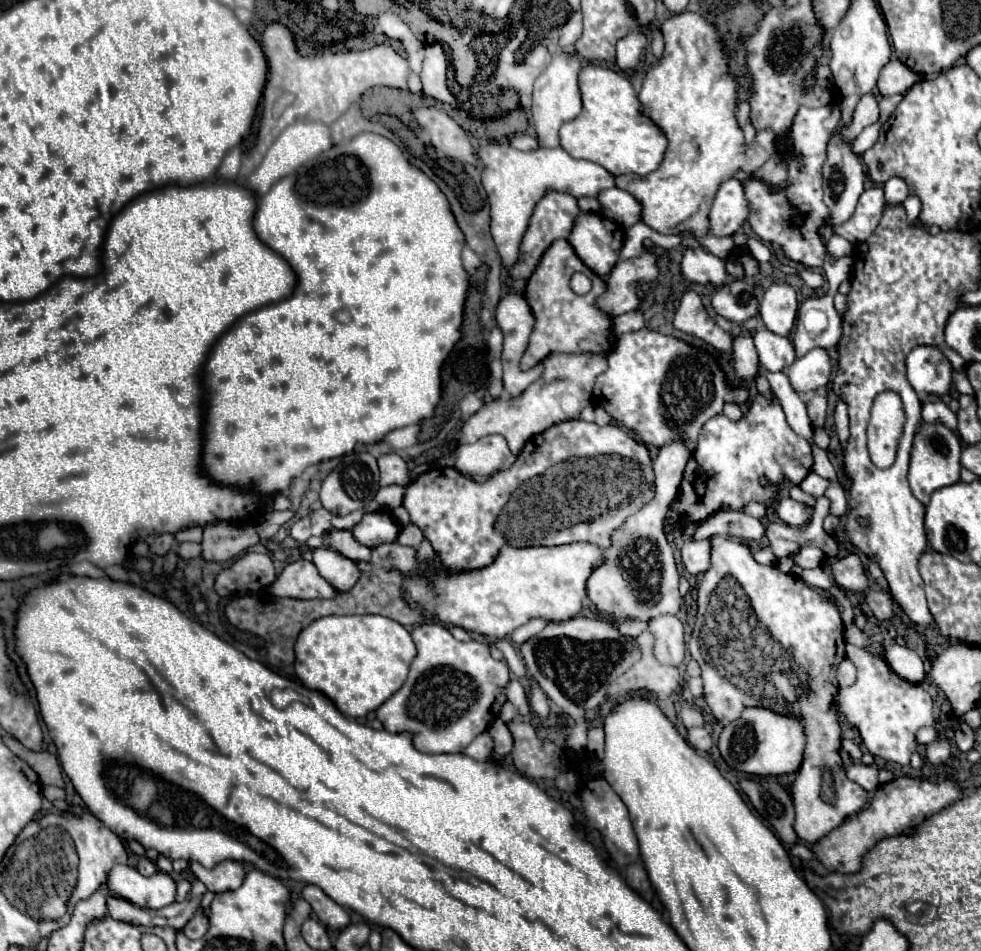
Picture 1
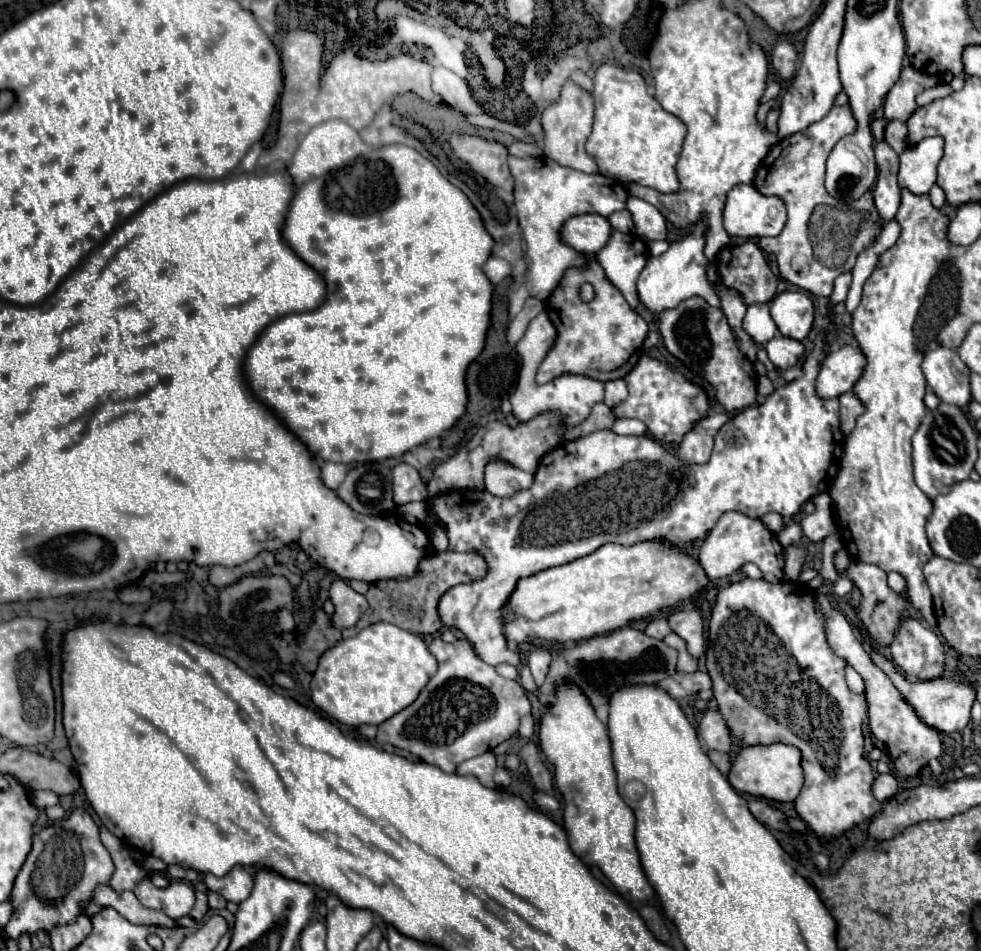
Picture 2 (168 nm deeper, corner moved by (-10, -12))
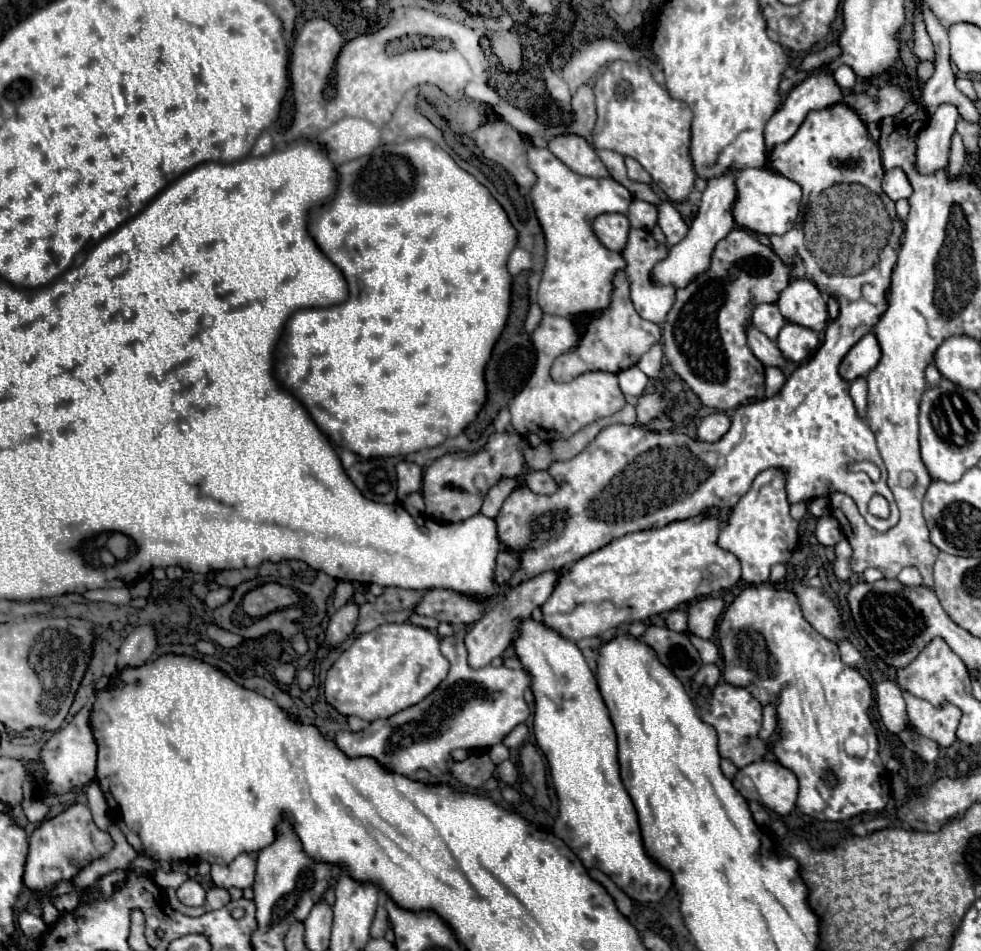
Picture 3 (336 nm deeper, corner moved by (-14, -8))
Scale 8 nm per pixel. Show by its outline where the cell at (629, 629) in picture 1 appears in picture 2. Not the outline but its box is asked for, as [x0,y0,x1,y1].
[644,618,670,640]

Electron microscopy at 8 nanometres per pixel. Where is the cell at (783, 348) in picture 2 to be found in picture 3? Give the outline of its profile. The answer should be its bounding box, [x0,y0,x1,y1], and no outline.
[778,322,820,362]

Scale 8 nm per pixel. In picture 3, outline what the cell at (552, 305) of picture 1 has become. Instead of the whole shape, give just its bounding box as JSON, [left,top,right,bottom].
[552,272,660,382]

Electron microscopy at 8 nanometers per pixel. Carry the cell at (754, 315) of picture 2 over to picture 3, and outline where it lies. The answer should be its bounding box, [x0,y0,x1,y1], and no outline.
[752,304,786,342]

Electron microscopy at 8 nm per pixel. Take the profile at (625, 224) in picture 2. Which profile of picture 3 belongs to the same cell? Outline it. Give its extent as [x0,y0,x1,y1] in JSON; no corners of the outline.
[626,200,658,230]

